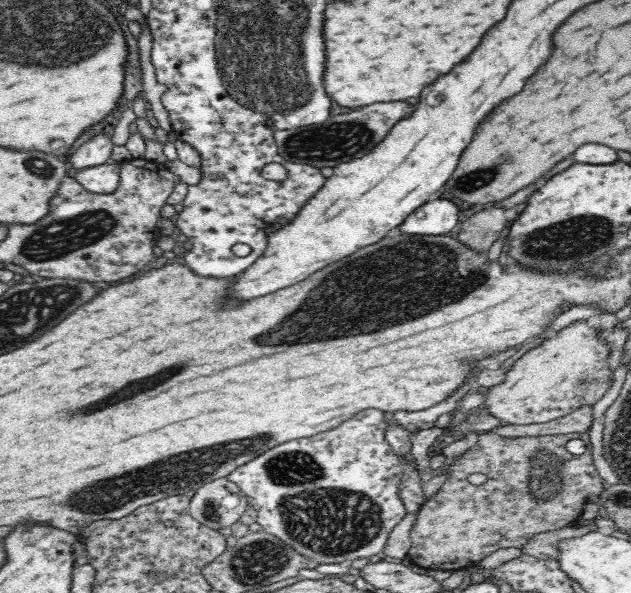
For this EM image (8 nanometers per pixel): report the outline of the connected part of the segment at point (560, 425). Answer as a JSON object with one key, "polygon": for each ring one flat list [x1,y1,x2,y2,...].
{"polygon":[[581,406,568,416,551,420,546,423,534,423,529,425,501,424,492,431,500,436,508,438,520,438,522,436,544,436,556,434,568,434,570,432,587,432,592,424,592,407]]}

